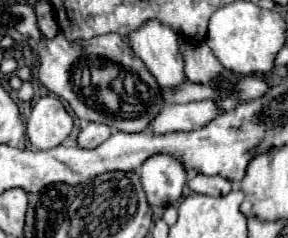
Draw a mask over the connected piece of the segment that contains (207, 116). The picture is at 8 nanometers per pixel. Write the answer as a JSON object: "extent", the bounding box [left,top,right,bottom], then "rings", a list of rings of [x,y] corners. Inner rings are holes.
{"extent":[148,100,220,134],"rings":[[[216,100],[172,104],[172,106],[162,108],[162,112],[154,118],[148,130],[158,132],[158,134],[200,130],[204,128],[204,124],[214,120],[218,114],[220,114],[220,106],[216,104]]]}

